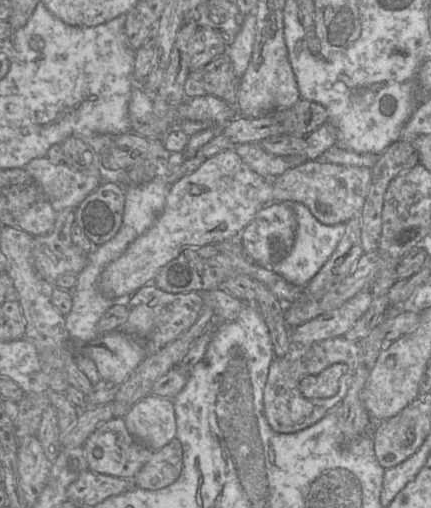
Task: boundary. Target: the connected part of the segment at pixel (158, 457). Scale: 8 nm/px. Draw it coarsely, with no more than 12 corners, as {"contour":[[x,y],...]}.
{"contour":[[178,438],[153,451],[135,475],[136,487],[158,490],[183,467]]}

